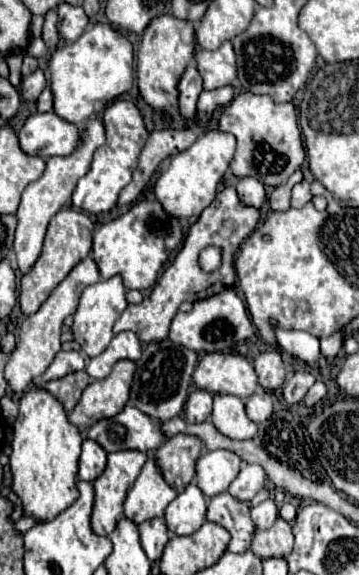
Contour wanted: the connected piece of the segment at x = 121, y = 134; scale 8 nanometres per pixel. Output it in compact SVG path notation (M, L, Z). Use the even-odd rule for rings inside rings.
M116 99L104 109L104 129L106 129L106 143L96 149L94 161L90 171L78 179L72 203L76 209L88 211L88 213L108 213L116 203L120 191L130 183L134 169L138 167L140 151L148 139L148 131L144 127L142 115L138 107L132 101Z

